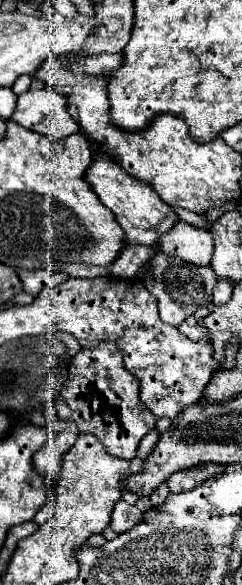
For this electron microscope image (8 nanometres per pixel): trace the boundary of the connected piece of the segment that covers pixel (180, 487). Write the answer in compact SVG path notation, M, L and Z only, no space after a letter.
M213 462L195 466L195 468L189 468L189 470L179 470L179 472L175 472L175 474L169 476L167 486L169 486L169 490L173 494L187 492L187 490L193 490L195 486L199 486L199 482L205 482L211 476L223 474L223 470L225 470L223 464L213 464Z

